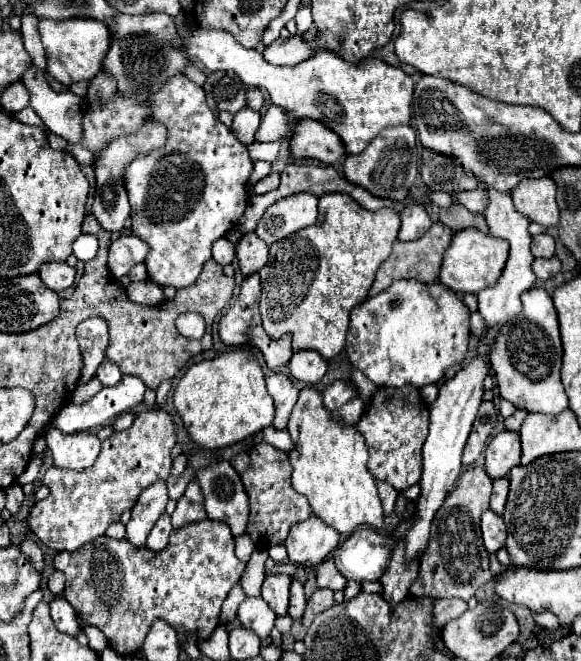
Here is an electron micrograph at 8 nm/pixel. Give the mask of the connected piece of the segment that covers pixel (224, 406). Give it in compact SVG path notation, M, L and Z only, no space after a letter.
M243 349L227 351L215 359L191 365L175 387L173 403L189 437L203 449L223 449L239 443L263 427L269 427L275 417L273 399L265 389L261 365L251 351Z

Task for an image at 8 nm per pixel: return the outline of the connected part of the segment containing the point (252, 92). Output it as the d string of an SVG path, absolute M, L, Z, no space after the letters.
M247 89L247 107L259 111L263 107L263 95L259 89Z

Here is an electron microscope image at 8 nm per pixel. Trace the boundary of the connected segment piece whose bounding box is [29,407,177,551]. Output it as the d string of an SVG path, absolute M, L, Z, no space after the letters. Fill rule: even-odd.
M165 409L141 411L127 431L113 433L101 445L97 461L83 471L51 467L43 483L51 489L49 497L35 503L29 513L33 535L57 551L75 551L81 545L101 537L105 529L119 521L121 513L131 509L143 489L159 479L171 477L171 447L177 443L175 421Z

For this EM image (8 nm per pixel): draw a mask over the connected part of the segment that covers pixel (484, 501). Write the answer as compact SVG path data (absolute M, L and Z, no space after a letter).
M479 465L467 469L457 479L455 489L433 517L431 537L421 557L419 575L409 589L411 595L433 595L435 599L459 597L467 601L493 577L489 571L489 551L485 551L481 539L481 515L489 509L491 483L491 477Z

